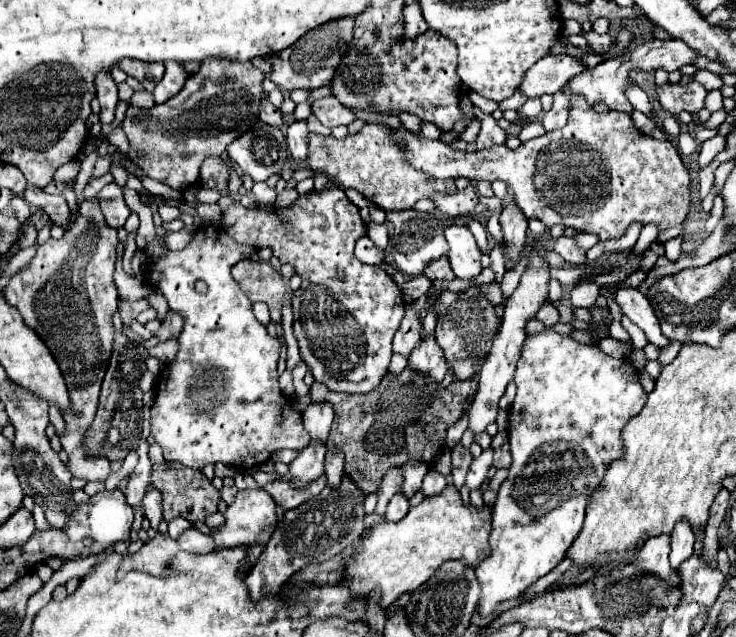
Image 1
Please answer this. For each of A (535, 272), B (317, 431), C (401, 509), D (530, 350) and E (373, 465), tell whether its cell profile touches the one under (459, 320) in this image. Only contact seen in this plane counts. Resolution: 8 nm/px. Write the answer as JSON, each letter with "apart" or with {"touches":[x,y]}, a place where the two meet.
{"A":{"touches":[490,347]},"B":"apart","C":"apart","D":"apart","E":{"touches":[465,380]}}

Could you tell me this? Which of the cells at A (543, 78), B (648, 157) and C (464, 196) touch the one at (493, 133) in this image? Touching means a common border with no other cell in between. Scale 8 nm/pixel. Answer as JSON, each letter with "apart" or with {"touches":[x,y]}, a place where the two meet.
{"A":"apart","B":{"touches":[491,146]},"C":"apart"}

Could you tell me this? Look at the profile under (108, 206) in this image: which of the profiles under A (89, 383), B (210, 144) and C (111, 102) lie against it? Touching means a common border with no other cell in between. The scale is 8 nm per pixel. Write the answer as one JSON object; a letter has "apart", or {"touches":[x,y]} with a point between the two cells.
{"A":{"touches":[103,216]},"B":"apart","C":"apart"}

